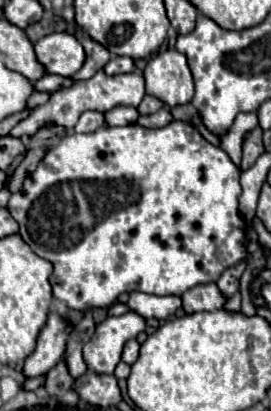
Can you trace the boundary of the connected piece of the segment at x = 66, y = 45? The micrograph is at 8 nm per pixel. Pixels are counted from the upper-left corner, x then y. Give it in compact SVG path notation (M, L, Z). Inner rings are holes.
M50 33L34 43L34 53L38 63L48 73L74 75L84 63L84 49L76 37L68 33Z

